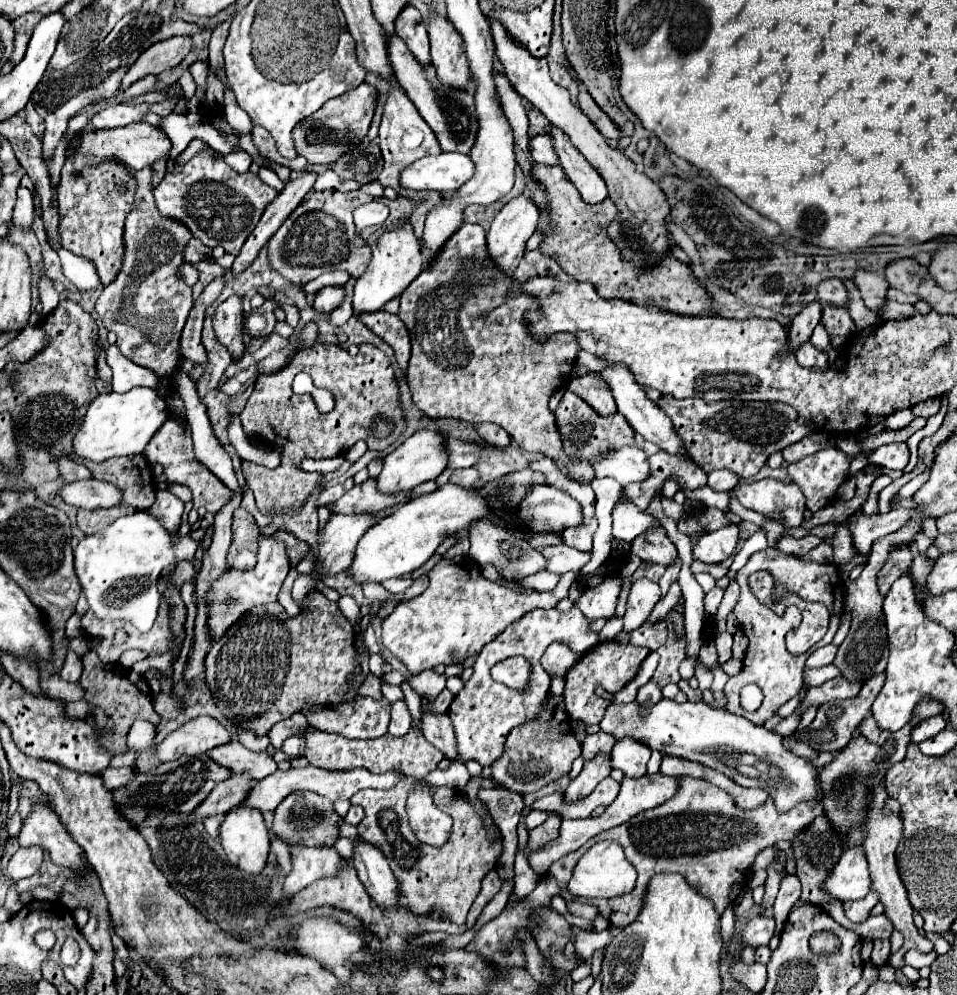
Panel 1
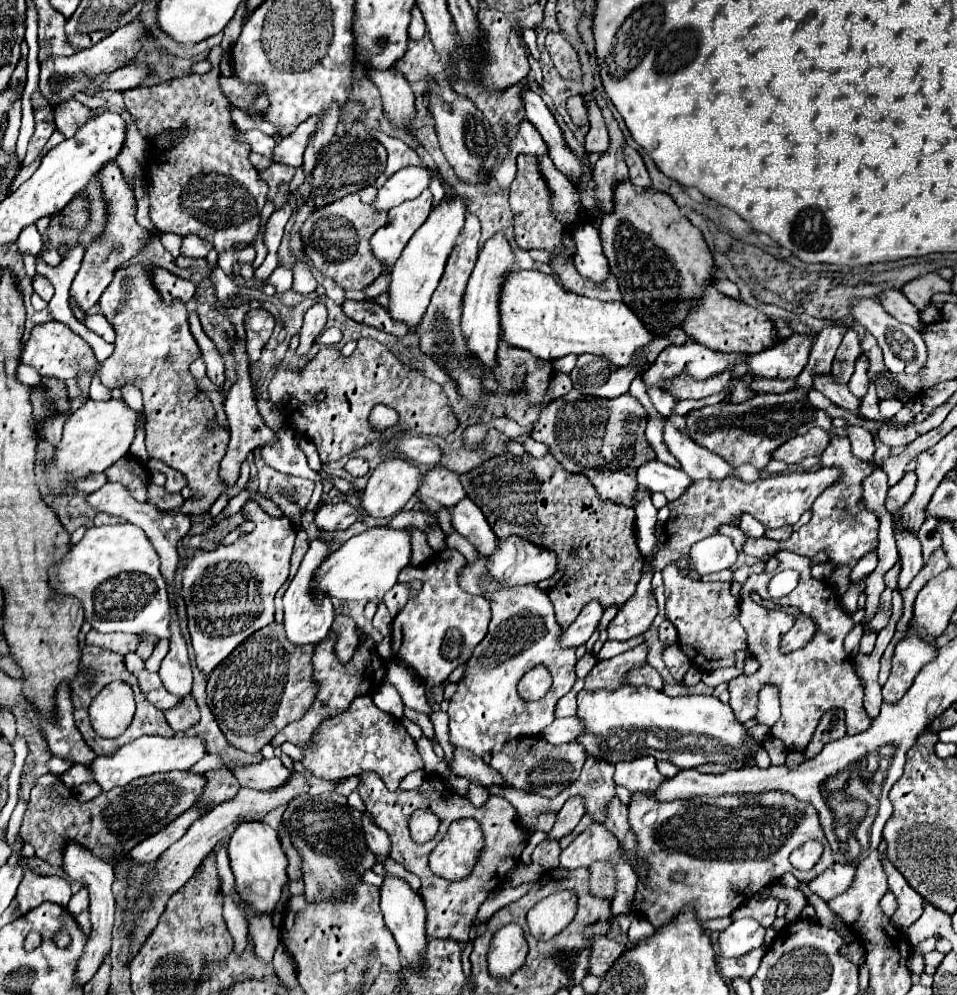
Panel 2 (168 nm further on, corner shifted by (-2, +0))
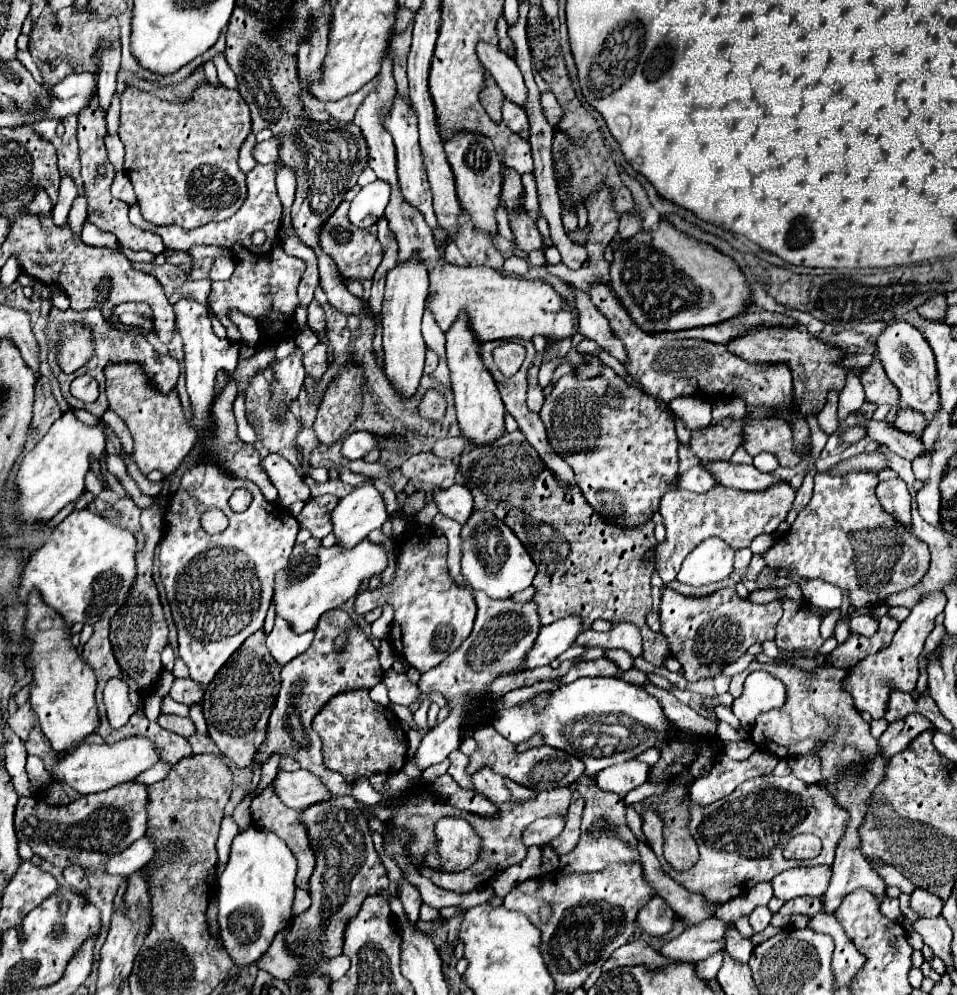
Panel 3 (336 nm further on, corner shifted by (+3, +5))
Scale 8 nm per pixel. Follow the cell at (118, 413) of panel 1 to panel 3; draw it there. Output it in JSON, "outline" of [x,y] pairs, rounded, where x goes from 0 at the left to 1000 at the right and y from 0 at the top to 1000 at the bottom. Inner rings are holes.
{"outline":[[[69,412],[50,436],[29,454],[17,476],[17,486],[21,492],[19,517],[29,525],[52,523],[67,509],[82,503],[88,494],[88,482],[94,474],[94,464],[104,462],[111,454],[111,430],[113,426],[104,420],[102,426],[92,428],[84,424],[75,412]]]}

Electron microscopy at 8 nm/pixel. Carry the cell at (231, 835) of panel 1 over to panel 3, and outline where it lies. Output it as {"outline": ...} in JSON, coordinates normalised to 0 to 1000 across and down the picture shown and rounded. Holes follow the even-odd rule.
{"outline":[[[261,828],[249,836],[240,866],[228,882],[228,929],[234,953],[247,971],[268,967],[282,951],[288,937],[293,937],[305,921],[309,862],[295,842],[286,836]]]}

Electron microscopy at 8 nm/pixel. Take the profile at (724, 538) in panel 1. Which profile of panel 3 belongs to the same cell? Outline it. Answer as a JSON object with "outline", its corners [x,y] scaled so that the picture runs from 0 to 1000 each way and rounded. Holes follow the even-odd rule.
{"outline":[[[738,541],[717,559],[706,581],[723,589],[750,585],[763,579],[765,567],[767,553],[754,541]]]}

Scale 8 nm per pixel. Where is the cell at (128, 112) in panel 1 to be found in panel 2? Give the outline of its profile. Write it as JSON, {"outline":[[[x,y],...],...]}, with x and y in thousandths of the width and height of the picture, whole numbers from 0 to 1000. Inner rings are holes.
{"outline":[[[76,99],[76,102],[66,102],[66,106],[57,106],[55,118],[57,118],[60,130],[68,138],[74,138],[85,126],[89,126],[89,122],[97,120],[99,116],[95,114],[93,108],[89,108],[87,104]]]}

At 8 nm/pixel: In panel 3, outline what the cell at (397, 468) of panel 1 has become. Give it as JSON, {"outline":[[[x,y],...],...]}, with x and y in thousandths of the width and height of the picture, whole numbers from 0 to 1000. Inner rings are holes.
{"outline":[[[380,484],[359,498],[347,515],[349,537],[353,547],[370,549],[380,543],[389,533],[397,531],[405,521],[399,496],[389,484]]]}

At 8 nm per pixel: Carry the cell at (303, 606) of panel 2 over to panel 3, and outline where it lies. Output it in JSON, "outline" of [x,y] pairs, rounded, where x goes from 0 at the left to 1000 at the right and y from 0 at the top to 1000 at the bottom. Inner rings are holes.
{"outline":[[[288,619],[288,627],[278,641],[278,649],[286,659],[286,663],[290,663],[290,667],[299,667],[318,653],[322,653],[326,643],[328,643],[328,633],[311,637],[299,623]]]}

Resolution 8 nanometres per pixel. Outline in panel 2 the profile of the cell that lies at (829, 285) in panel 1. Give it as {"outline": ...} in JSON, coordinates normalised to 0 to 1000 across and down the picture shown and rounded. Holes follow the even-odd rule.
{"outline":[[[898,301],[898,305],[891,307],[891,317],[893,321],[906,329],[906,333],[916,341],[916,347],[923,353],[925,359],[925,369],[931,375],[960,375],[960,371],[964,371],[967,363],[969,363],[969,349],[967,343],[962,339],[960,333],[956,333],[954,329],[937,323],[935,319],[931,319],[916,303],[912,301]]]}

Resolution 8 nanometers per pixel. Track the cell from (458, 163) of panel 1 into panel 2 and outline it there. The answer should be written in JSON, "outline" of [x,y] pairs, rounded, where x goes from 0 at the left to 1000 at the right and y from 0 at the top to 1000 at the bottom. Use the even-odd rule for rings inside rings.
{"outline":[[[421,168],[411,178],[402,182],[400,188],[396,188],[394,198],[390,200],[392,212],[406,212],[409,208],[438,198],[442,190],[448,188],[448,170],[442,168]]]}

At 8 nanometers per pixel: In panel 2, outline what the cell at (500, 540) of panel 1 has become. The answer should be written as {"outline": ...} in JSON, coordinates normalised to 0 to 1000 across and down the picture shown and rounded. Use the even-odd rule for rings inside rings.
{"outline":[[[490,499],[480,504],[480,508],[471,512],[471,528],[507,560],[511,560],[517,554],[519,538],[511,530],[503,512]]]}

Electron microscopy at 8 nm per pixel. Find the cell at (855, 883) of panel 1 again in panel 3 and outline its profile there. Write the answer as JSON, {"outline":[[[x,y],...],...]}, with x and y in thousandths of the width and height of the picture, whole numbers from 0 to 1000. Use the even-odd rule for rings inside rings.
{"outline":[[[867,870],[848,872],[828,872],[809,880],[809,901],[815,905],[828,905],[832,901],[859,901],[869,884]]]}

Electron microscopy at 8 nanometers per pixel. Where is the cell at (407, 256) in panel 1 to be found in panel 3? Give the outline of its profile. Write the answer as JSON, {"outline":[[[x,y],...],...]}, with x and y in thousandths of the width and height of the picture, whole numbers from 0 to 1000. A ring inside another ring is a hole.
{"outline":[[[418,96],[412,98],[412,105],[410,105],[410,115],[408,119],[403,121],[403,129],[405,133],[410,135],[412,139],[412,147],[414,147],[414,169],[416,169],[416,187],[418,187],[418,193],[422,197],[422,201],[437,209],[443,217],[443,221],[449,225],[451,229],[454,241],[458,245],[467,242],[466,232],[458,225],[456,215],[451,211],[451,193],[449,193],[449,185],[445,181],[445,171],[441,169],[441,161],[439,161],[439,149],[437,149],[437,129],[435,129],[435,117],[433,117],[433,111],[428,109],[428,103],[426,101],[420,101]]]}

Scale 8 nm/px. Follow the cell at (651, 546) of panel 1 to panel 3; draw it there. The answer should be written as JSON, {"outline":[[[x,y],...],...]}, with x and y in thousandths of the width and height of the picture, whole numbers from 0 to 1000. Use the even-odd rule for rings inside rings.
{"outline":[[[700,589],[692,591],[690,625],[692,637],[700,645],[702,659],[713,665],[713,675],[719,683],[746,681],[757,667],[763,667],[780,657],[780,653],[798,643],[809,643],[811,627],[817,621],[813,603],[803,607],[786,607],[771,599],[767,591],[752,591],[740,599],[715,599]]]}

